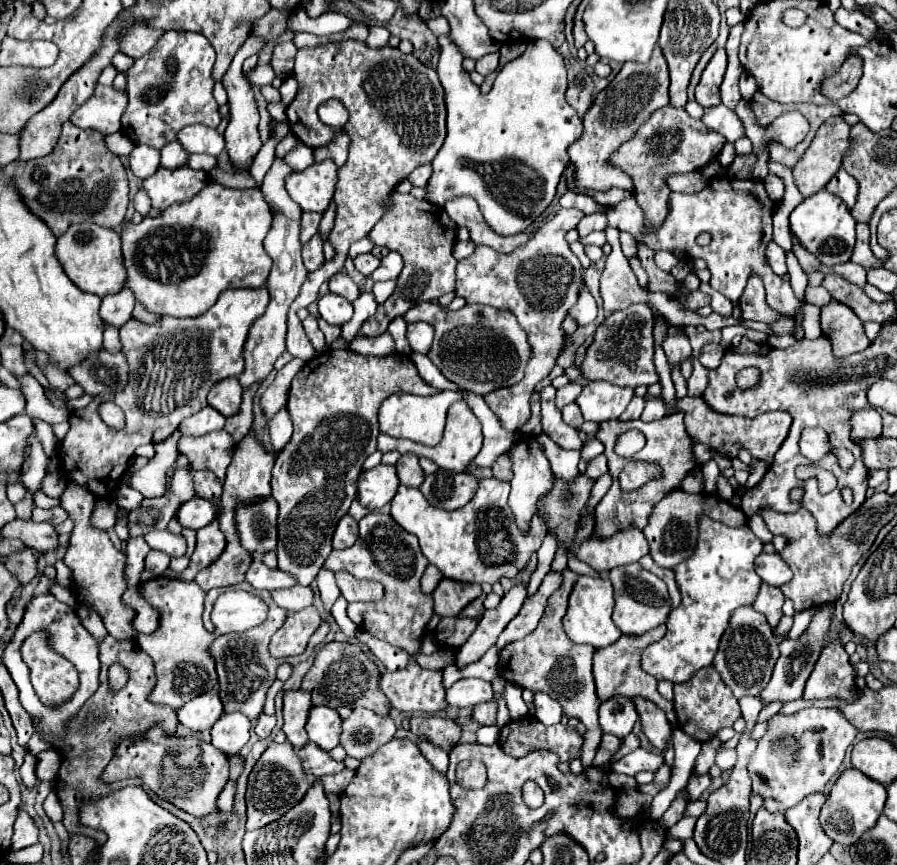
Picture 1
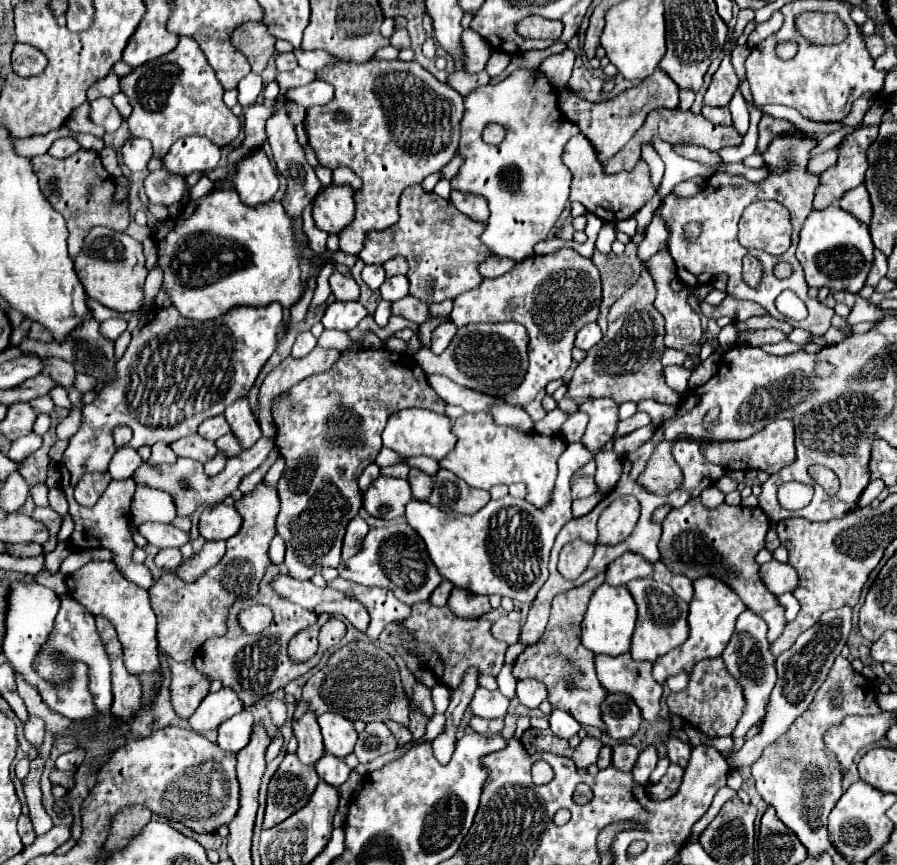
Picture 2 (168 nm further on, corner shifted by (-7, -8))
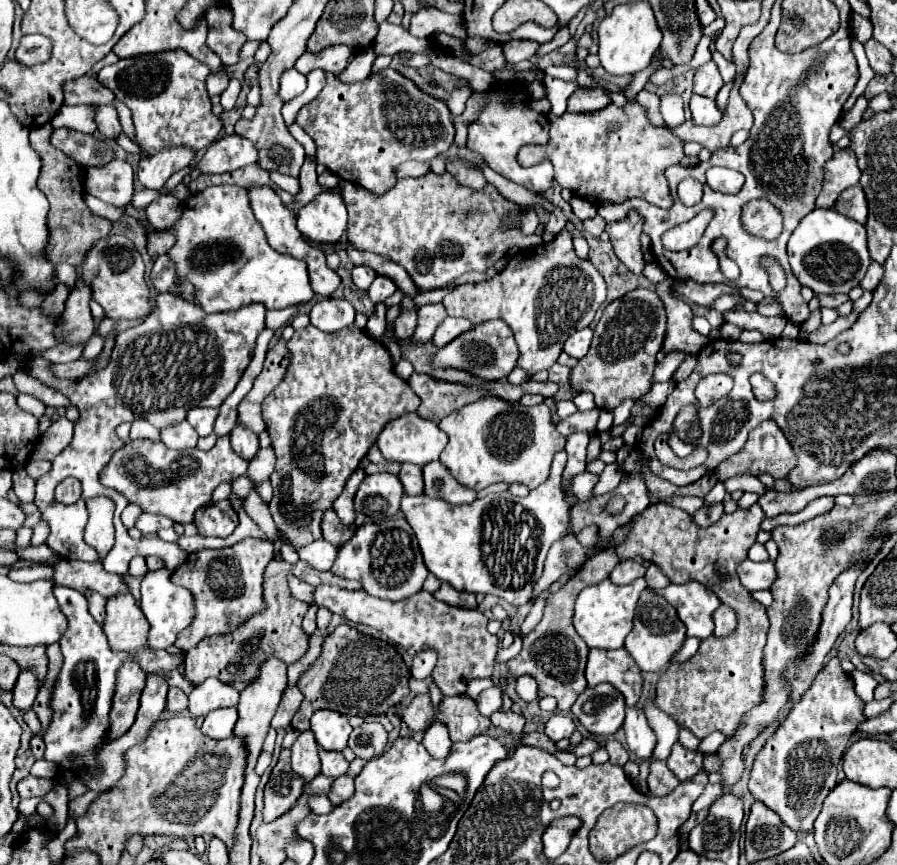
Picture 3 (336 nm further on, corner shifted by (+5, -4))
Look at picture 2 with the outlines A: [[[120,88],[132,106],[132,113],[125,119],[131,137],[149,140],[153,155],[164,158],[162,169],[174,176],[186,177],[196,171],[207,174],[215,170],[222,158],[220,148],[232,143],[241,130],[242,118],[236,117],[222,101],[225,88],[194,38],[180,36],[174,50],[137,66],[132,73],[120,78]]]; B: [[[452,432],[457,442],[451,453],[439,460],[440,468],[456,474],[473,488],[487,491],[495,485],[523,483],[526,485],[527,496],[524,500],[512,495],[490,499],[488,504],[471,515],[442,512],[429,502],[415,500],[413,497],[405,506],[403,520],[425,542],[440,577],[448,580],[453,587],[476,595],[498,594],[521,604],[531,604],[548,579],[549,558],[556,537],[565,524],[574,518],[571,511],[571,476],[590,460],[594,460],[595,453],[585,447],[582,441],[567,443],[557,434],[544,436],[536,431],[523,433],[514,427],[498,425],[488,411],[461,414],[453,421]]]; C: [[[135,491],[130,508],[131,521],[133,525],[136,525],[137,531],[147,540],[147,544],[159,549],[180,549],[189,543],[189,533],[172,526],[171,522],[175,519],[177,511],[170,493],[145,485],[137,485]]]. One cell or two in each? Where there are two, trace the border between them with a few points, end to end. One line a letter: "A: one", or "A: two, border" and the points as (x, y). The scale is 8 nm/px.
A: two, border (220, 147), (204, 135), (183, 135), (169, 148), (163, 157)
B: two, border (568, 443), (558, 456), (554, 488), (547, 504), (537, 507), (525, 500)
C: two, border (170, 523), (149, 520), (144, 521), (137, 527)

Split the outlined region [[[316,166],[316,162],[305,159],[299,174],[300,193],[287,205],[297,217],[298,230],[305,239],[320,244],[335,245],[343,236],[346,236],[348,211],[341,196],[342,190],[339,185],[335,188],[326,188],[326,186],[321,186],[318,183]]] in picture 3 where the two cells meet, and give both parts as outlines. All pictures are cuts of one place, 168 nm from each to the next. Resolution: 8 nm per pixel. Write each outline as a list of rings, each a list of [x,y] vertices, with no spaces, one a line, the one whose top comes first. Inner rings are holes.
[[[306,158],[303,162],[303,166],[301,167],[299,174],[301,185],[300,193],[293,198],[294,200],[292,202],[287,203],[288,208],[295,214],[295,216],[305,204],[308,204],[308,202],[315,198],[319,193],[329,192],[336,193],[338,195],[342,194],[342,190],[339,188],[339,185],[335,188],[326,188],[326,186],[321,186],[318,183],[316,166],[317,163],[311,161],[311,159]]]
[[[319,193],[296,215],[297,227],[312,242],[335,245],[346,236],[348,211],[344,199],[336,193]]]

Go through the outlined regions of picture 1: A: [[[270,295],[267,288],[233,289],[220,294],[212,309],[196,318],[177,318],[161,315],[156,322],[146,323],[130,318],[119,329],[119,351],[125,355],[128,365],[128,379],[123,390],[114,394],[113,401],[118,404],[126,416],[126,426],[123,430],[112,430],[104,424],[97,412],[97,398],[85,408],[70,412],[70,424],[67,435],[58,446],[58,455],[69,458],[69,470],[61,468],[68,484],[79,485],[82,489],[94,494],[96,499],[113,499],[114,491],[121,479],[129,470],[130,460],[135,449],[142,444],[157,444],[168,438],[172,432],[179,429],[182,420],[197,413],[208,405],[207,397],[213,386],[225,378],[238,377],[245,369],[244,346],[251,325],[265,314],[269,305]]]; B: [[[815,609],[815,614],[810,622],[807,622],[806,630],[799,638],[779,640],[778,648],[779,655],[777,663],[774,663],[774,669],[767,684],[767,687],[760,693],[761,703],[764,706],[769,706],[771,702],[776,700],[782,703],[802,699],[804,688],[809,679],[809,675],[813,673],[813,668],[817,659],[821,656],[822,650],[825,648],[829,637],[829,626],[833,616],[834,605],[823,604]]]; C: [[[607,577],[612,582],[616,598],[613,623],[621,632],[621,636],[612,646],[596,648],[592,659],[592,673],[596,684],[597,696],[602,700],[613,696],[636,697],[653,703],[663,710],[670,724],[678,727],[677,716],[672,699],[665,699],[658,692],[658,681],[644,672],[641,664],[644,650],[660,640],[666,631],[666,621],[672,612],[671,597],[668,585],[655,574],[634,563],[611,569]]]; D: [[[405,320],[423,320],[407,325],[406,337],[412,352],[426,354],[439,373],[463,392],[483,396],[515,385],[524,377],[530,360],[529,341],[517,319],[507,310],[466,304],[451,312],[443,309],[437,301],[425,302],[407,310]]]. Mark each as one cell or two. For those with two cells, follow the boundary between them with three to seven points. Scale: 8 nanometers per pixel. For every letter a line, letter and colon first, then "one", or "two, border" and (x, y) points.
A: one
B: one
C: two, border (665, 625), (657, 626), (640, 636), (622, 635)
D: two, border (423, 321), (427, 321), (433, 329), (427, 354)

